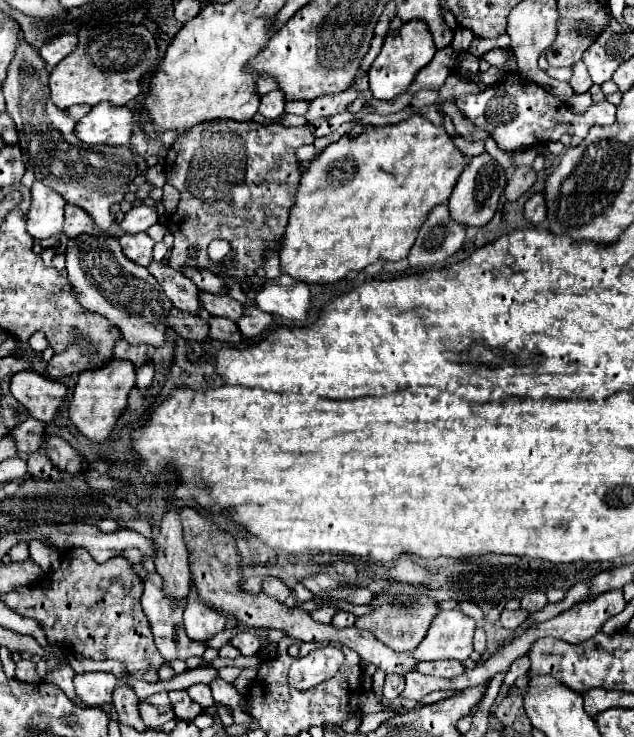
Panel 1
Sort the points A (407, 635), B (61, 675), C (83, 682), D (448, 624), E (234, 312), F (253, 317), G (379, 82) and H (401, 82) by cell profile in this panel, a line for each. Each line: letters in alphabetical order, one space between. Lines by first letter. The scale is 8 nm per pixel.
A
B
C
D
E
F
G H

